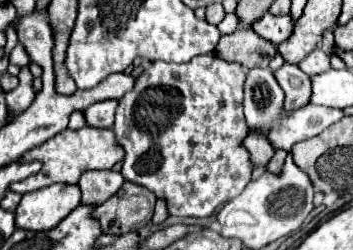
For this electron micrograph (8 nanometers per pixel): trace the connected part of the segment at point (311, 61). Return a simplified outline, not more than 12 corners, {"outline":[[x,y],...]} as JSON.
{"outline":[[321,50],[311,54],[299,64],[309,76],[331,68],[329,56]]}

